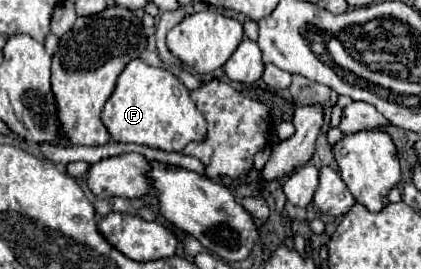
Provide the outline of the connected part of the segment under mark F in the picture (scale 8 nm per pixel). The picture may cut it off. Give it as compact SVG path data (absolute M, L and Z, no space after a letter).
M141 58L131 60L121 72L115 92L107 100L101 122L115 142L135 142L167 152L181 152L189 142L203 140L207 124L175 74L165 68L145 64Z

